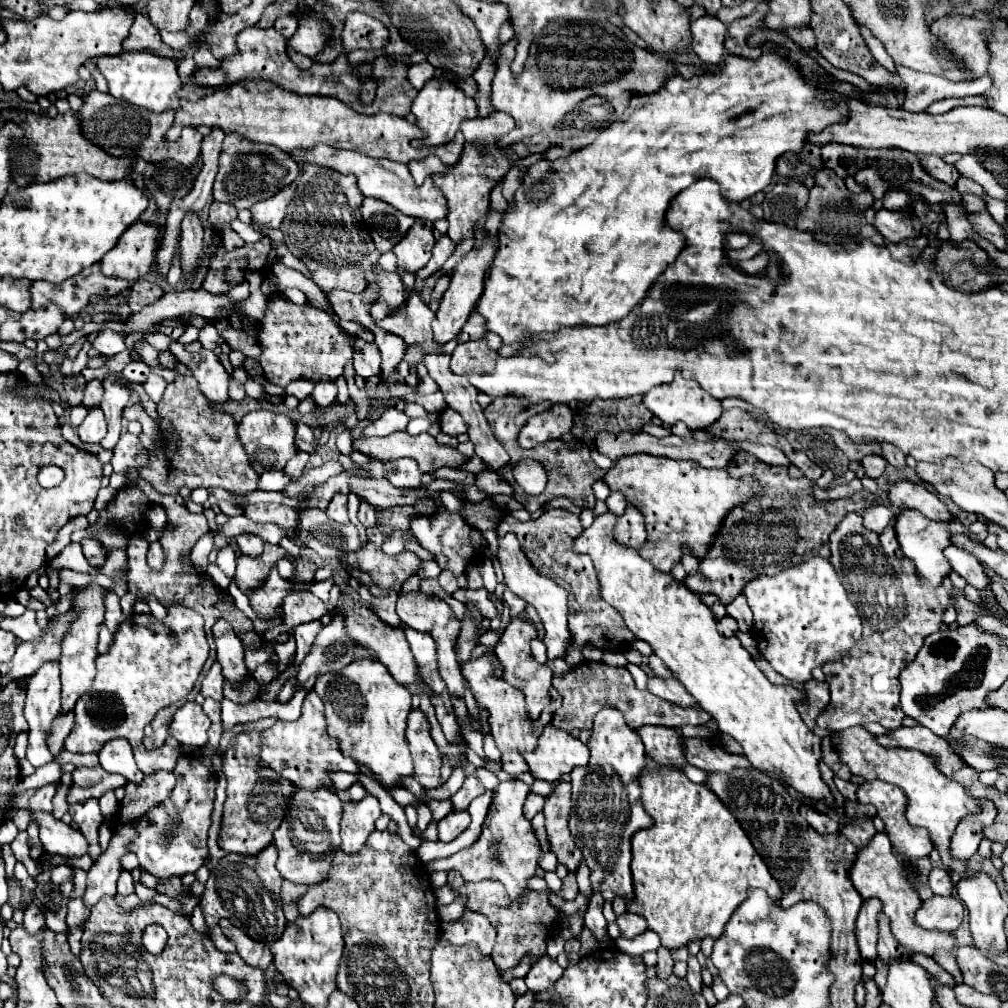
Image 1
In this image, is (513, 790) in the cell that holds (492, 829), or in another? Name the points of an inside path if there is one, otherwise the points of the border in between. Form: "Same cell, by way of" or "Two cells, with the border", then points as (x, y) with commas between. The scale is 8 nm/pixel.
Same cell, by way of (508, 811)

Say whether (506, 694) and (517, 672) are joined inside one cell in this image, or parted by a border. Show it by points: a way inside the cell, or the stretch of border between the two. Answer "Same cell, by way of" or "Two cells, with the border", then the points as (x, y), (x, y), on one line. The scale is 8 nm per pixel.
Two cells, with the border (503, 676), (504, 679), (508, 680), (508, 683), (521, 689), (525, 697), (528, 715), (533, 720), (536, 720)

